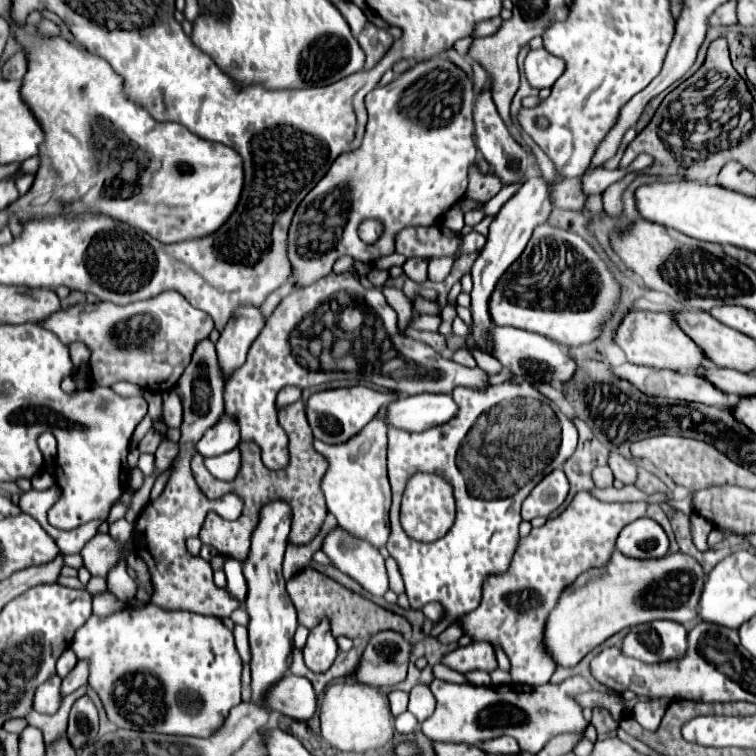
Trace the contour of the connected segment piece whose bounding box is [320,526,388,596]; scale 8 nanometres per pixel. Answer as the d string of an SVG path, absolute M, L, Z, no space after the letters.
M336 526L326 534L320 550L332 560L336 568L358 580L362 588L366 588L374 596L384 596L384 592L388 590L384 558L376 548L372 548L372 544L356 540L356 536Z

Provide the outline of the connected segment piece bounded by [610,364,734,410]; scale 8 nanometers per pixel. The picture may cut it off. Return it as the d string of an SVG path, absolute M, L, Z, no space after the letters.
M622 364L622 366L614 366L610 368L612 374L616 374L616 378L620 380L628 380L630 384L634 384L640 392L644 392L646 396L662 396L662 398L676 398L676 400L692 400L692 402L704 402L710 406L720 406L722 410L730 408L734 404L734 398L724 396L722 392L718 392L708 380L692 374L692 372L668 372L668 370L656 370L656 368L644 368L644 366L634 366L634 364Z

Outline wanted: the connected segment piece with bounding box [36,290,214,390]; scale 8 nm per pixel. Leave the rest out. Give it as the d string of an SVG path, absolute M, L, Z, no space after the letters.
M160 292L160 296L154 296L150 300L134 302L128 306L118 306L112 302L94 302L94 304L74 304L64 310L54 312L46 320L36 322L40 328L50 330L58 336L60 342L66 346L72 342L82 342L90 348L90 370L92 370L92 384L94 386L112 386L116 382L132 382L138 384L146 390L172 390L172 386L178 382L182 376L184 368L188 366L188 360L192 358L192 352L196 344L204 338L210 336L214 322L212 318L190 306L184 296L178 292Z

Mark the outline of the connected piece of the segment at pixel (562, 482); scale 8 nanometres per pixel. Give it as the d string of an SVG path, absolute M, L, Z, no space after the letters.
M562 470L550 472L522 504L522 520L550 516L568 496L568 478Z

